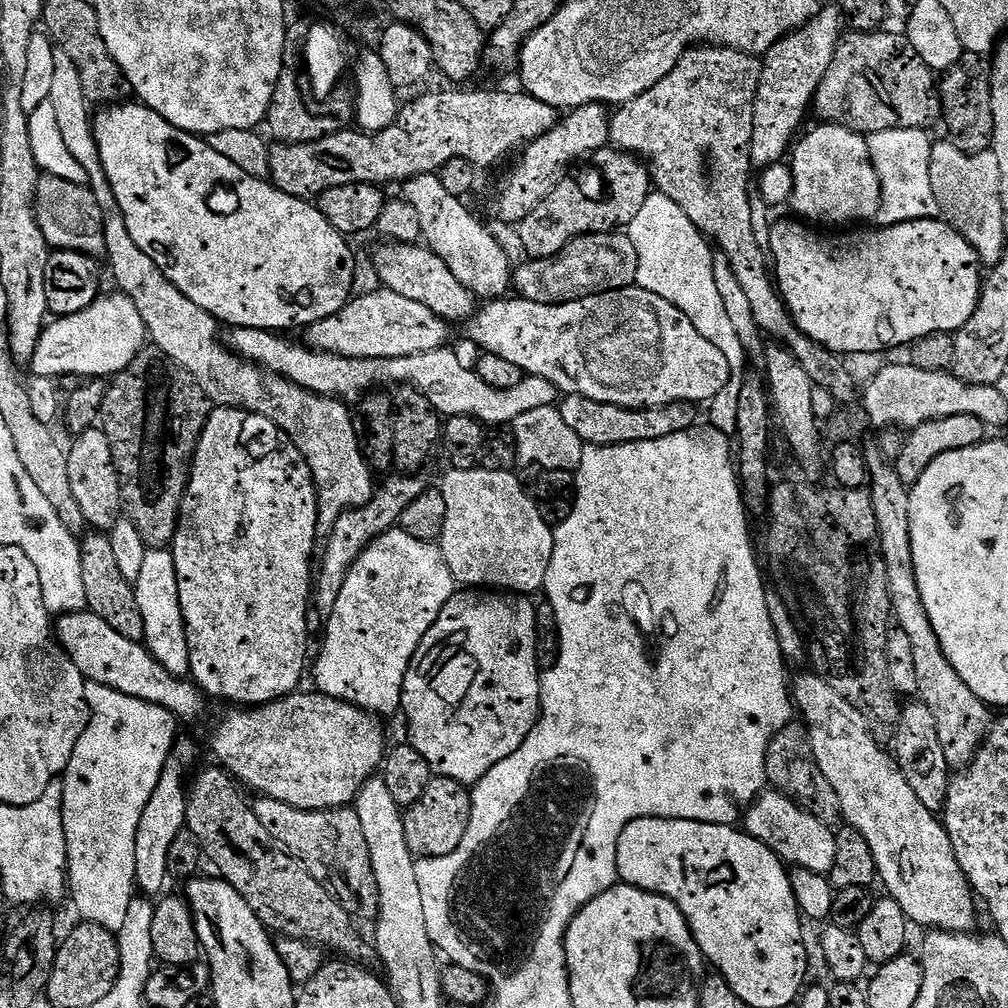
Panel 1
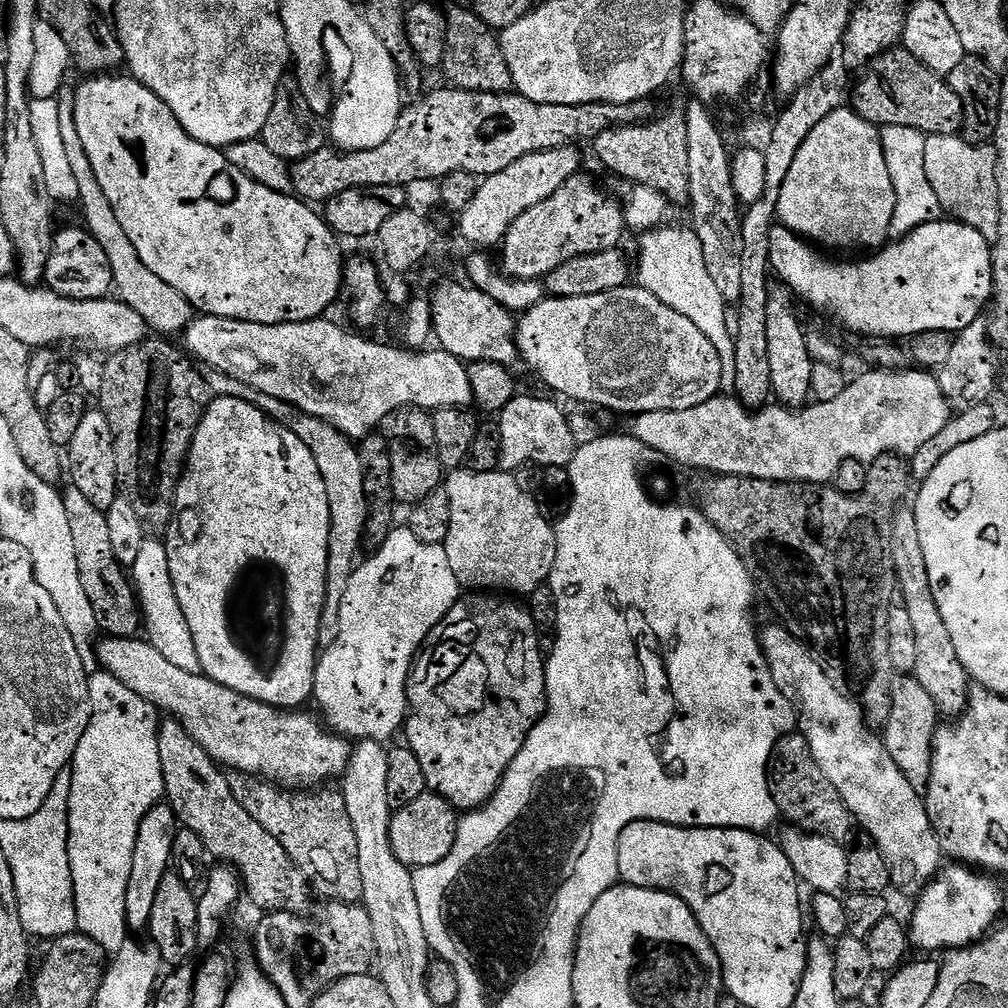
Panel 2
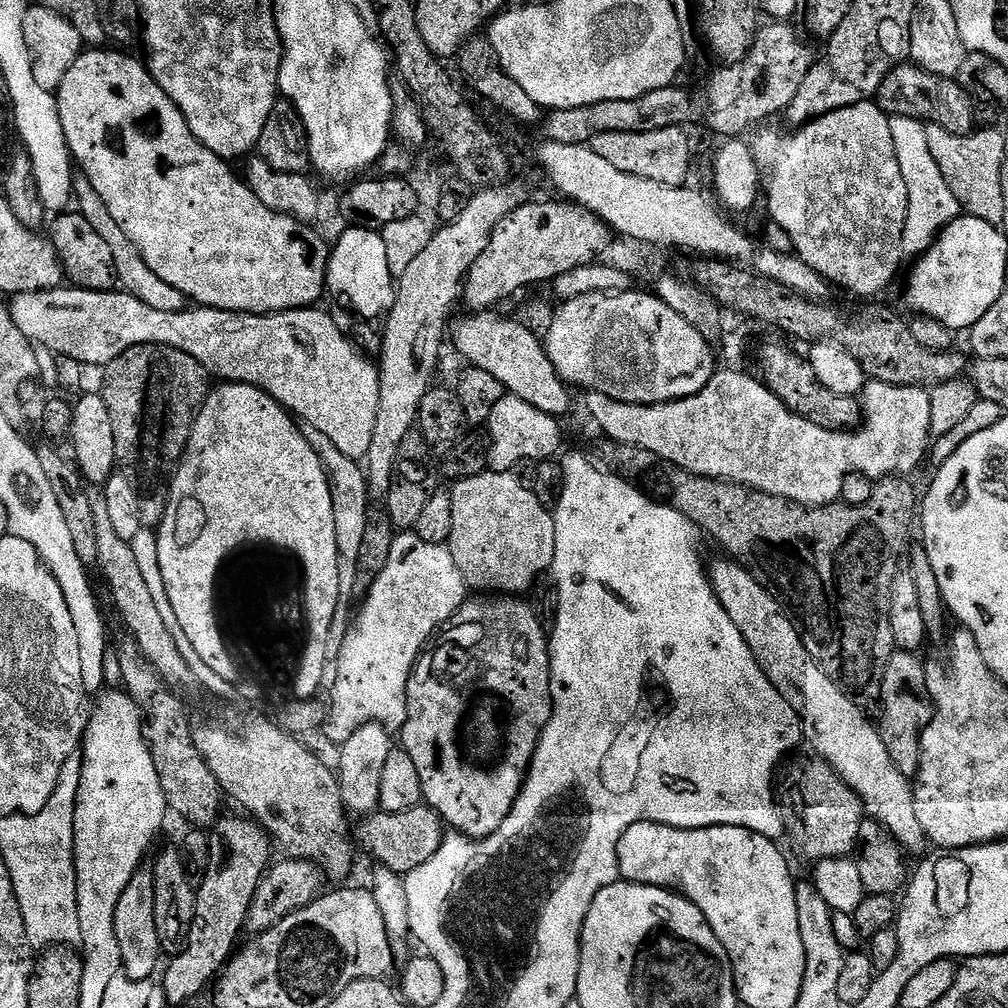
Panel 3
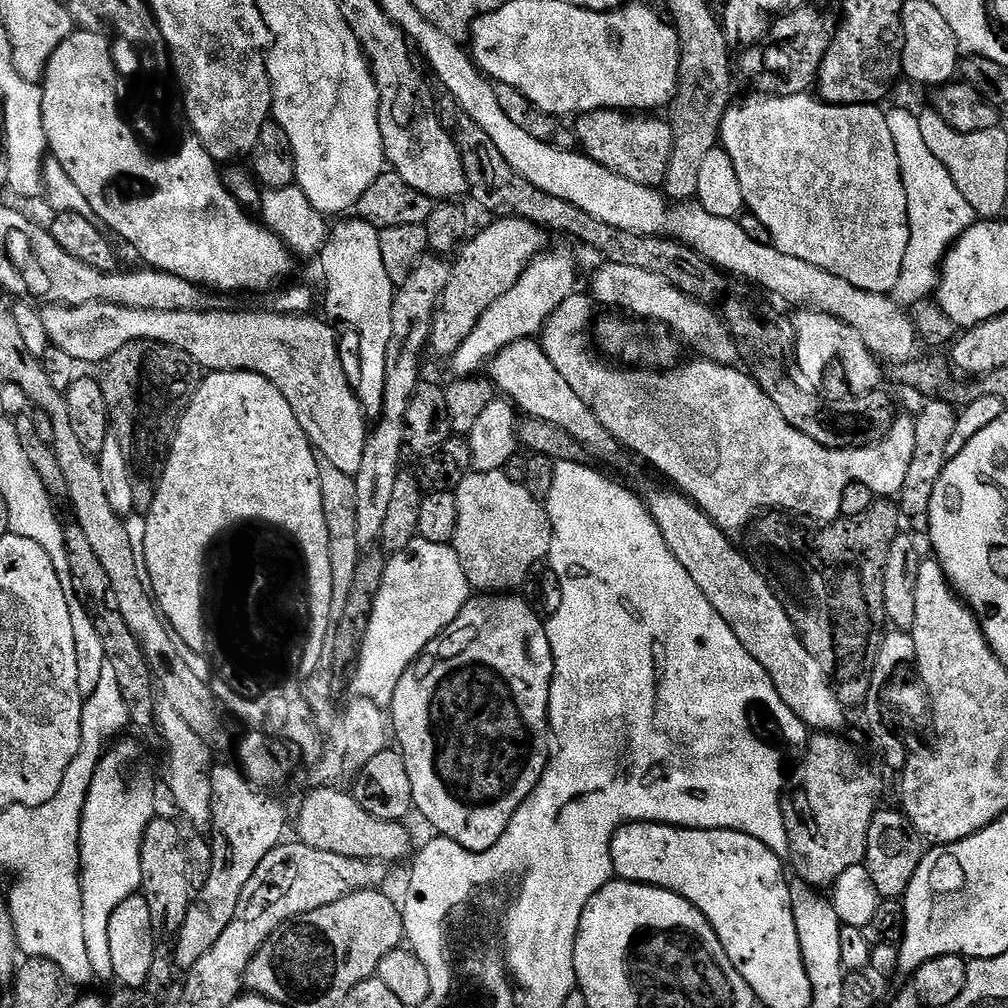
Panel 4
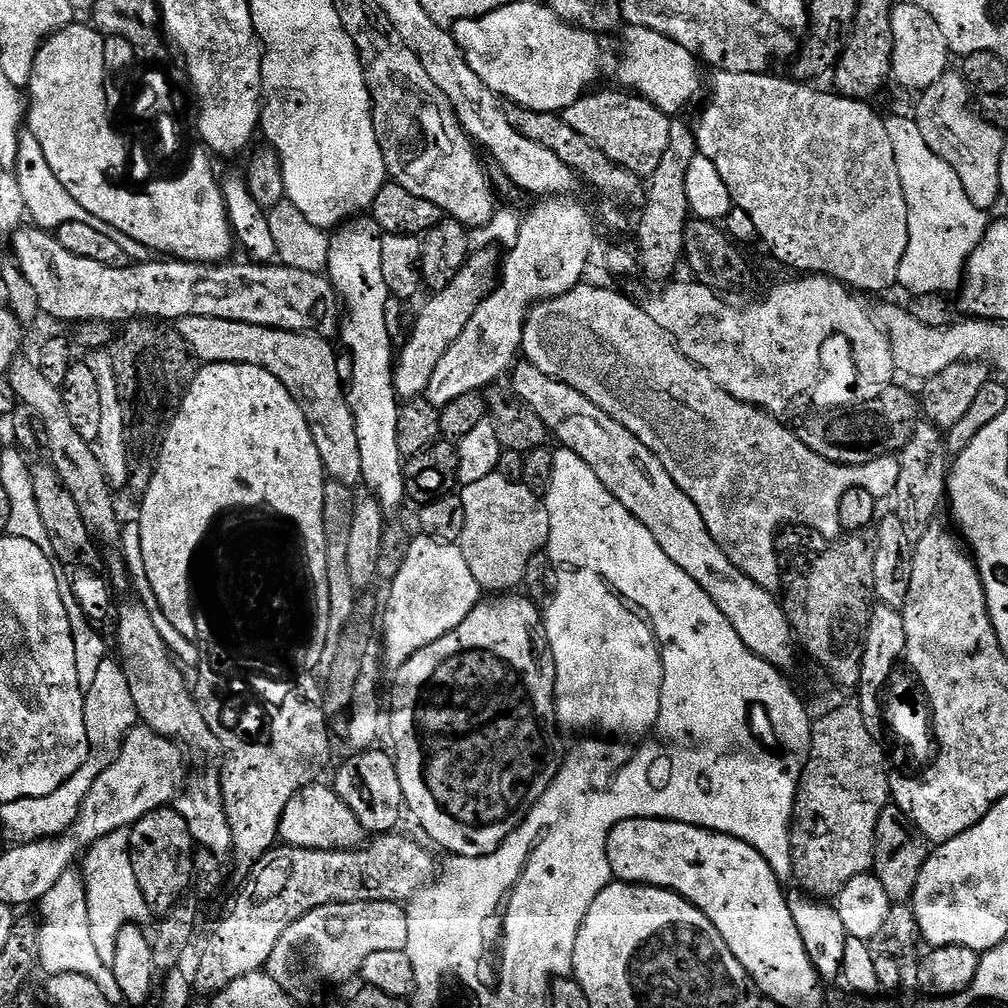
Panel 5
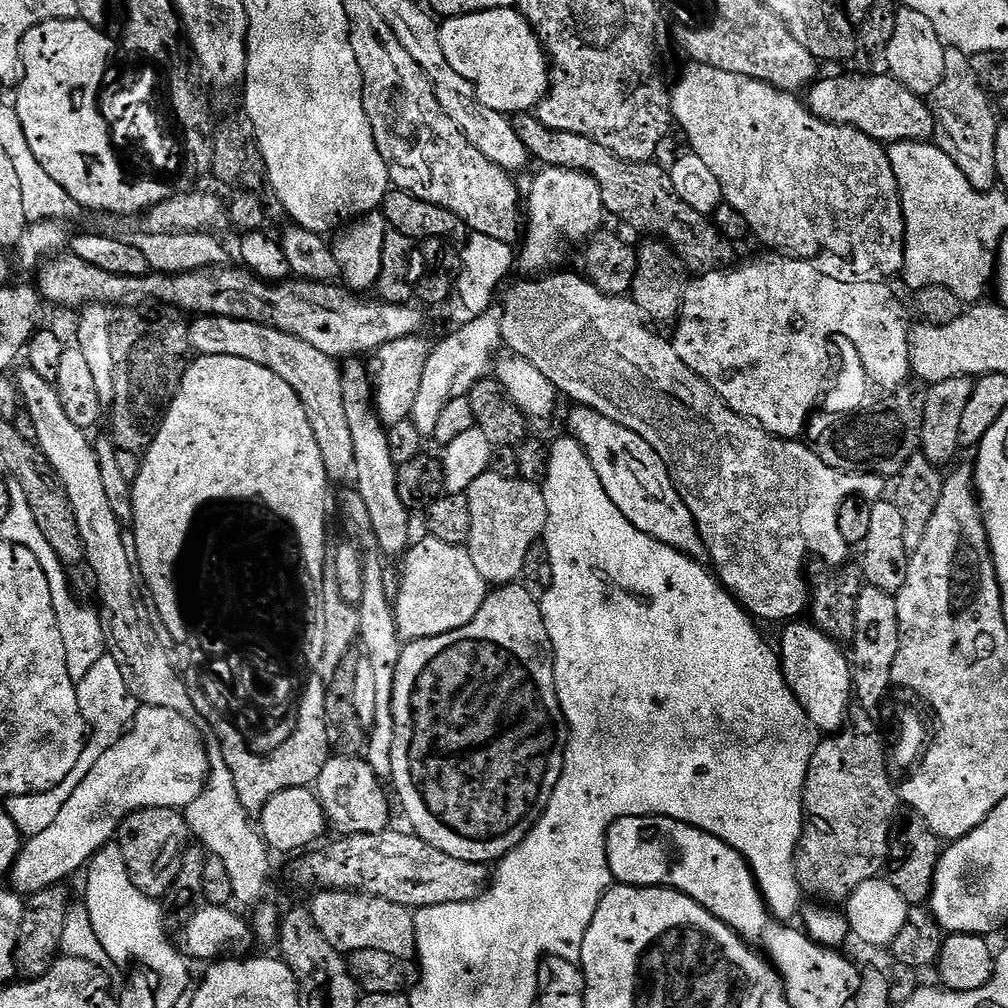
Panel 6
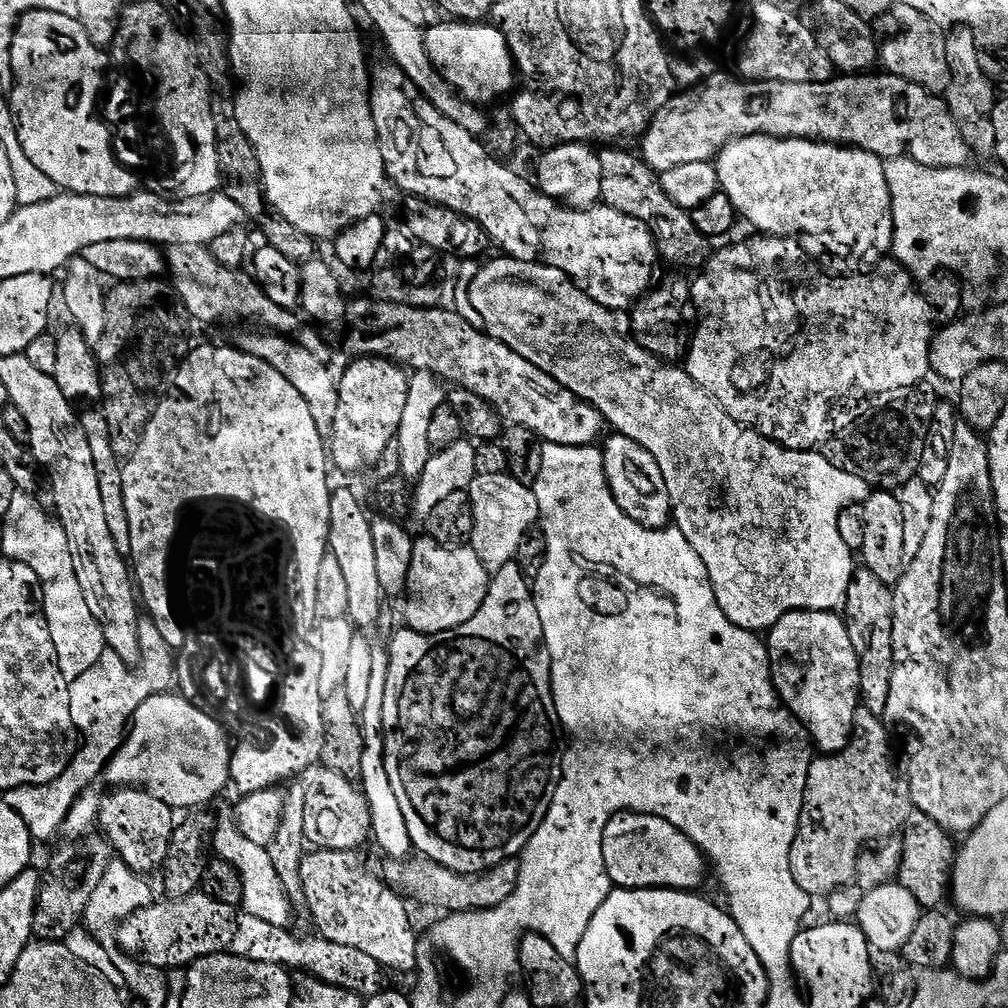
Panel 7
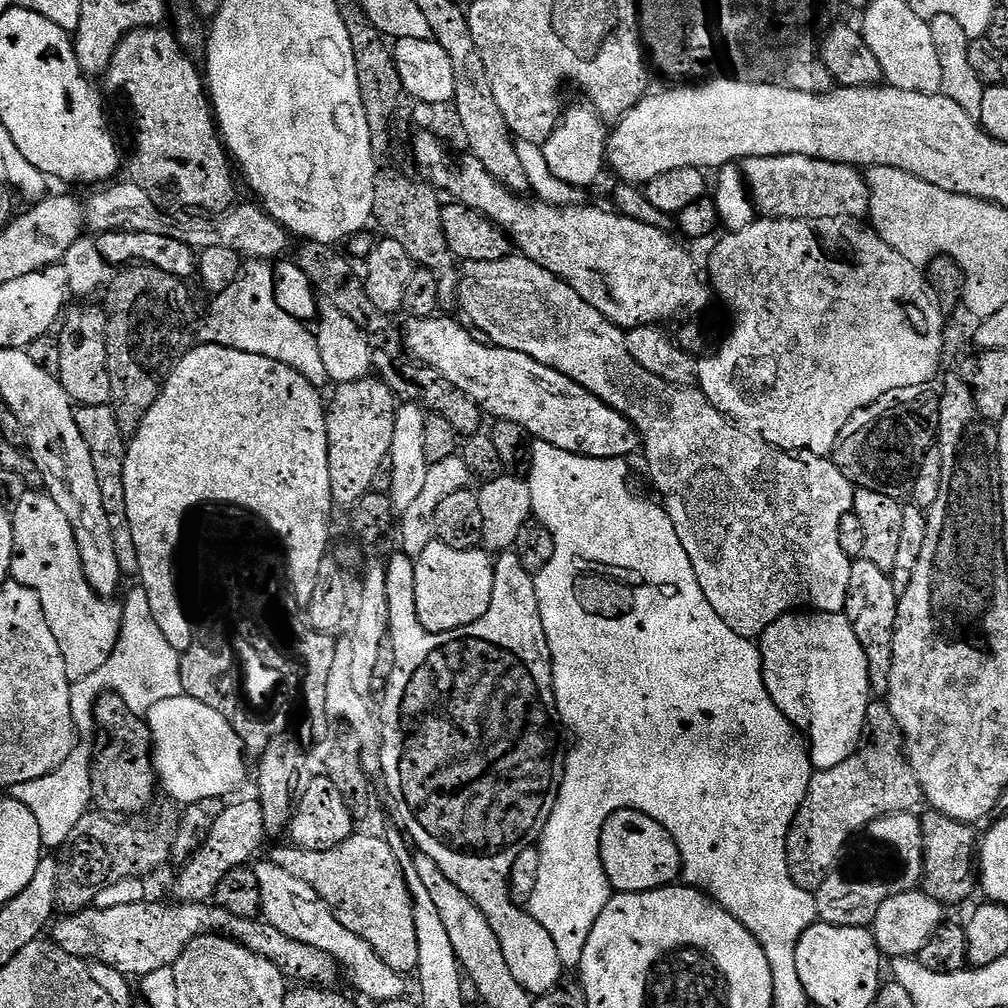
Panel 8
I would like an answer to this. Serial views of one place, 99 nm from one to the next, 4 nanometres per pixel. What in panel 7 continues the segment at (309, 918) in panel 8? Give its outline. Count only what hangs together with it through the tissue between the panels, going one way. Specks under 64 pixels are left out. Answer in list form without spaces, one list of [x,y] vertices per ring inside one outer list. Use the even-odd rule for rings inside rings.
[[[221,815],[218,819],[214,852],[242,874],[242,906],[246,914],[254,914],[254,918],[263,918],[273,926],[288,928],[291,925],[294,905],[282,886],[282,878],[278,878],[278,870],[274,870],[274,862],[270,862],[268,849],[250,842],[231,815]]]

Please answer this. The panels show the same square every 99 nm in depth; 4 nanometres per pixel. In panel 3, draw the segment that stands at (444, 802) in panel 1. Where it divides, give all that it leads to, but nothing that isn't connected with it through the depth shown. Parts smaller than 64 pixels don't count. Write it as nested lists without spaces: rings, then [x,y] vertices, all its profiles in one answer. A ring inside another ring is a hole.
[[[421,806],[402,810],[401,812],[385,812],[377,810],[360,822],[360,840],[364,848],[377,861],[377,865],[389,868],[397,874],[406,874],[410,870],[418,870],[422,862],[430,862],[444,841],[446,825],[434,809]]]

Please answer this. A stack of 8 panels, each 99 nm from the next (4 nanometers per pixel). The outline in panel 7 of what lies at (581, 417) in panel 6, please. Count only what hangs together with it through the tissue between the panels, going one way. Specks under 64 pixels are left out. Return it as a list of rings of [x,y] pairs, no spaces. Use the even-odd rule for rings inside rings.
[[[612,434],[602,444],[604,469],[610,490],[618,502],[618,506],[634,522],[647,528],[662,528],[672,520],[670,494],[666,490],[666,478],[662,478],[662,470],[658,462],[645,448],[638,446],[629,436]]]

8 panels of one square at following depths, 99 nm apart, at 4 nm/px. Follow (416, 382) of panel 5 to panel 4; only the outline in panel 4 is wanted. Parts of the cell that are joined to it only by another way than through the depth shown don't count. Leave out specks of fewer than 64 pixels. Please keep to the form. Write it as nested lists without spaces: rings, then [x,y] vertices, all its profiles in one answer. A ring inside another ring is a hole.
[[[509,216],[496,218],[491,221],[480,233],[473,235],[459,249],[452,273],[446,282],[446,290],[440,295],[440,307],[432,320],[432,329],[428,339],[428,348],[436,356],[451,358],[470,338],[470,330],[478,326],[478,318],[512,289],[529,265],[547,247],[547,233],[536,224],[526,219],[514,219]]]

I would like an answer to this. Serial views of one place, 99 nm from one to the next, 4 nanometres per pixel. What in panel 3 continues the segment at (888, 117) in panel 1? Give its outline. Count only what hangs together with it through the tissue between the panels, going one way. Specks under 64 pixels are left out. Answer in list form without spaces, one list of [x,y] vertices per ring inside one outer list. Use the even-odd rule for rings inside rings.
[[[901,62],[893,68],[877,90],[874,100],[889,118],[914,118],[925,125],[942,126],[942,130],[950,130],[950,134],[959,136],[969,135],[974,128],[972,99],[968,97],[966,90],[962,90],[962,86],[955,79],[935,76],[925,68],[917,68],[911,62]]]

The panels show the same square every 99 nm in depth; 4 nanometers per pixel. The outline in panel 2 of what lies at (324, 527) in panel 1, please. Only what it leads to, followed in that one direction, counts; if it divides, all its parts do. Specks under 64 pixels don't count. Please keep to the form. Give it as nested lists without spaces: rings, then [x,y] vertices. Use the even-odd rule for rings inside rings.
[[[65,86],[61,88],[58,97],[58,122],[62,122],[62,143],[64,149],[66,149],[66,159],[70,161],[70,166],[74,170],[74,178],[78,182],[78,194],[80,195],[78,207],[84,211],[85,221],[83,220],[83,223],[91,235],[97,238],[102,250],[106,252],[112,267],[112,283],[115,295],[134,310],[138,310],[138,314],[142,314],[142,318],[153,333],[168,334],[164,332],[176,331],[179,333],[181,330],[187,329],[194,319],[192,303],[182,294],[178,294],[178,290],[174,290],[174,286],[162,282],[162,278],[158,278],[158,274],[154,274],[154,270],[150,270],[142,262],[142,258],[138,258],[138,252],[135,250],[133,243],[126,237],[126,232],[122,228],[121,222],[118,221],[118,218],[114,218],[114,206],[110,206],[110,201],[106,199],[106,194],[102,194],[102,186],[98,186],[98,178],[94,178],[94,166],[90,166],[90,158],[86,158],[86,150],[82,150],[82,138],[78,138],[78,126],[74,126],[75,97],[76,93],[71,87]],[[211,370],[204,372],[204,381],[210,386],[213,397],[229,396],[250,402],[261,408],[271,420],[290,430],[314,454],[314,462],[318,462],[318,470],[326,482],[326,498],[330,502],[330,546],[328,547],[328,600],[333,609],[342,606],[342,594],[346,594],[346,586],[357,567],[356,551],[361,551],[364,538],[364,527],[368,521],[368,503],[366,490],[362,490],[362,462],[360,449],[337,428],[324,420],[314,418],[293,404],[282,402],[278,398],[270,398],[232,376]]]

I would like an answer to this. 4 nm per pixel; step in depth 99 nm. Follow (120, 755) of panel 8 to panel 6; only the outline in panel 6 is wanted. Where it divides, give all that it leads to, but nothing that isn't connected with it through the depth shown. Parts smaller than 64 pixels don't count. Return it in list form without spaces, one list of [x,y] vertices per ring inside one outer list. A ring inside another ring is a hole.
[[[143,808],[120,823],[118,843],[134,886],[138,886],[138,890],[142,890],[142,894],[151,900],[160,900],[174,886],[178,872],[182,870],[183,854],[190,844],[190,833],[183,811],[175,808]]]

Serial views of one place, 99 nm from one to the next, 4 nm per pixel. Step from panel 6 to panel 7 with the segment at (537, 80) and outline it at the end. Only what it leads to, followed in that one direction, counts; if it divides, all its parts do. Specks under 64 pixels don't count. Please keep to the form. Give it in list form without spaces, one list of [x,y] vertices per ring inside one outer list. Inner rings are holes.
[[[488,22],[448,23],[452,24],[436,24],[432,29],[424,32],[424,46],[429,58],[432,59],[432,67],[469,102],[496,100],[499,96],[506,95],[508,91],[511,93],[518,84],[518,69],[512,62],[512,52],[508,49],[508,44],[504,41],[499,27]]]

